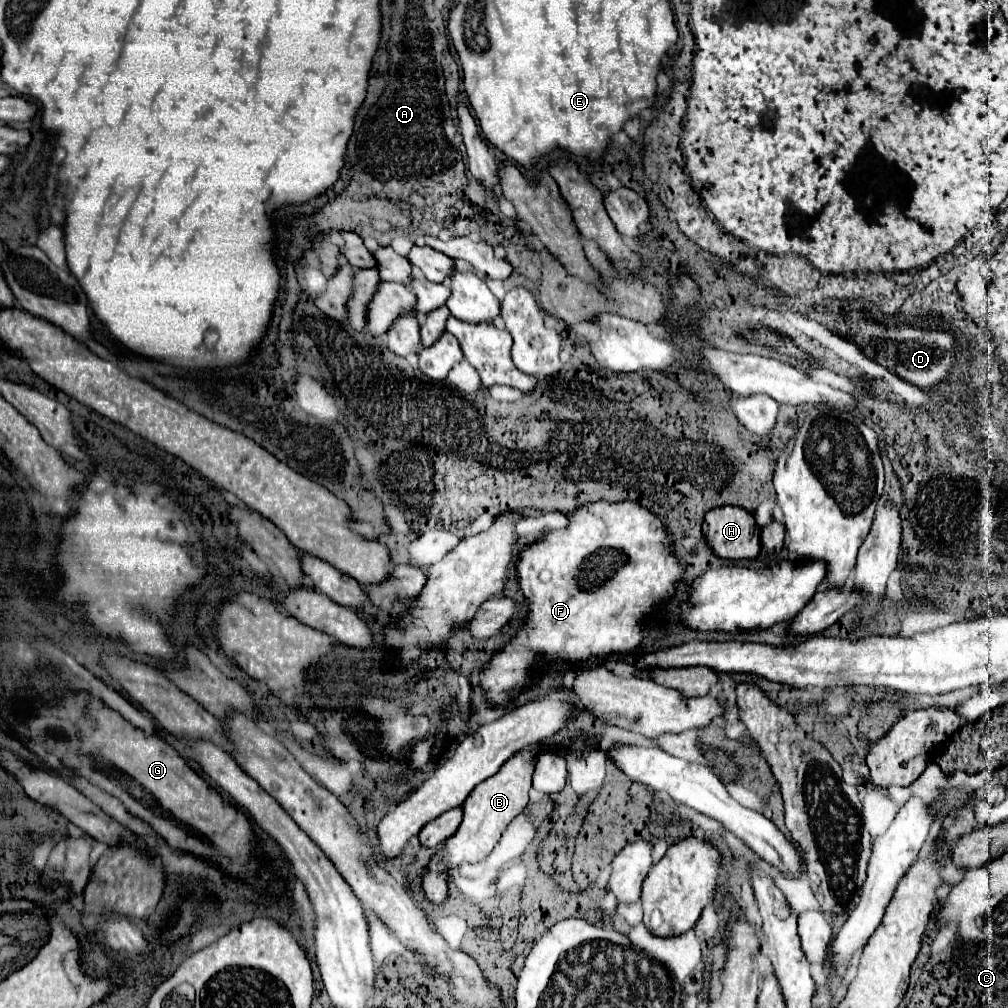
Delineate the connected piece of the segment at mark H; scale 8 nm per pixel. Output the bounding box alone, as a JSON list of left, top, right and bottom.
[702,506,760,560]

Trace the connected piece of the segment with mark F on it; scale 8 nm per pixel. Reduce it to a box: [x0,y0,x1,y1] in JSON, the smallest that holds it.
[480,502,682,706]

